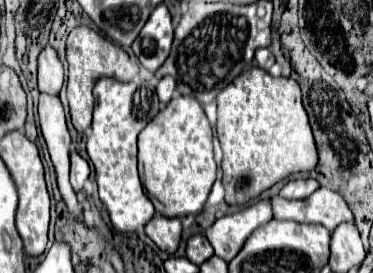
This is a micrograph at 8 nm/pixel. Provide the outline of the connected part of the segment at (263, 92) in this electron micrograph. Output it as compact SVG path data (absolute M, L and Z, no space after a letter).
M248 68L240 78L234 78L220 94L218 94L218 140L224 152L224 164L222 164L222 182L226 188L226 202L230 206L240 206L256 196L260 196L264 190L272 188L276 182L284 180L290 174L296 172L310 172L316 168L318 154L316 154L316 142L312 138L312 128L308 122L308 114L302 106L300 98L300 86L292 78L272 78L266 70L260 68Z

